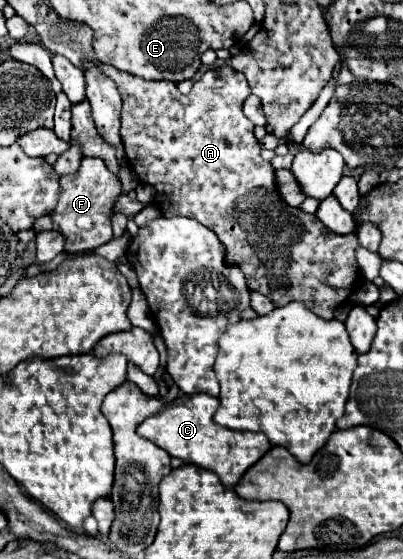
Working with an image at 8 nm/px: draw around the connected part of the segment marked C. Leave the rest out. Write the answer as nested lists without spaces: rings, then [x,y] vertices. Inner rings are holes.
[[[181,394],[173,402],[169,402],[161,412],[141,422],[137,432],[153,444],[161,446],[171,456],[215,472],[223,486],[233,488],[241,480],[241,476],[271,448],[271,442],[261,432],[233,432],[215,424],[213,414],[217,408],[219,398],[205,394]]]

